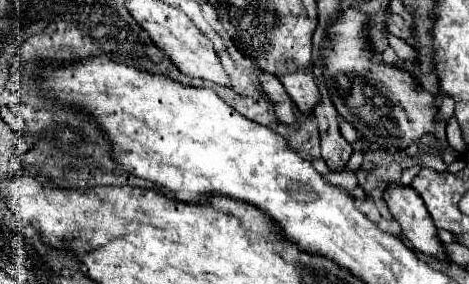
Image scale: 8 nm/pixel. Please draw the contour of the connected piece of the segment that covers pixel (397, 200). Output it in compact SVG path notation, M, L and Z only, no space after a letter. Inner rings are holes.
M393 183L385 189L383 199L391 215L401 223L403 235L413 243L415 249L447 261L443 243L437 237L437 227L433 225L433 219L429 217L429 211L425 209L421 197L417 197L415 189Z

